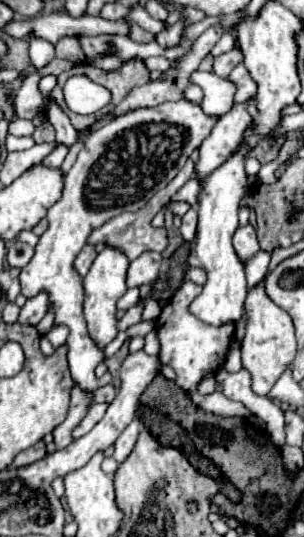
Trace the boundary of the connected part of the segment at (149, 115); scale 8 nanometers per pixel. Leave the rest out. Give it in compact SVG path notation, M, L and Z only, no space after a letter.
M190 101L162 103L152 109L136 109L112 119L84 139L84 149L78 153L76 163L66 175L62 199L48 209L46 219L50 219L50 225L40 235L34 257L22 267L18 279L26 299L46 293L50 303L48 309L54 313L54 325L68 327L70 335L66 347L70 373L76 385L90 395L100 387L94 371L98 363L104 361L104 351L94 347L94 341L86 331L86 321L82 317L84 287L82 277L74 269L74 259L94 229L120 213L142 209L156 191L166 187L178 169L182 169L190 153L210 135L214 125L216 119L204 115L202 107Z

